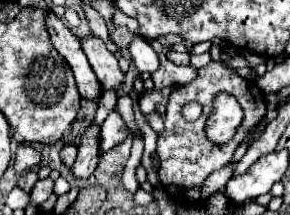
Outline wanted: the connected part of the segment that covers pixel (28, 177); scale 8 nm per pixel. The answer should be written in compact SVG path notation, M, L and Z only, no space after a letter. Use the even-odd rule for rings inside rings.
M28 170L28 172L24 172L24 174L20 176L20 180L18 180L18 186L20 186L22 190L26 190L26 192L30 192L30 190L34 188L34 184L36 184L36 180L38 180L38 174L36 174L34 170Z

